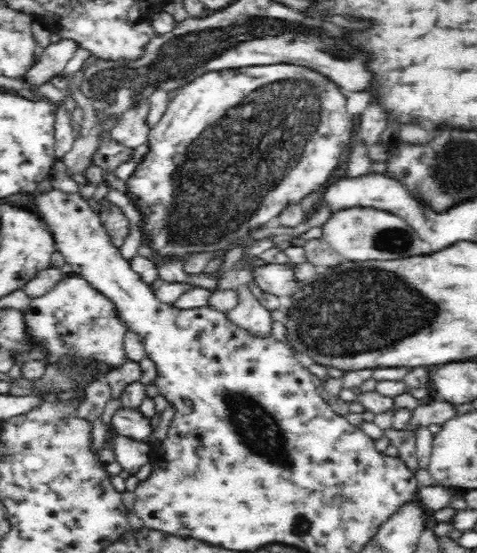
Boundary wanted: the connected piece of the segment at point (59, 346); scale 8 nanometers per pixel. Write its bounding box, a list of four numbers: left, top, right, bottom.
[23,276,129,377]

